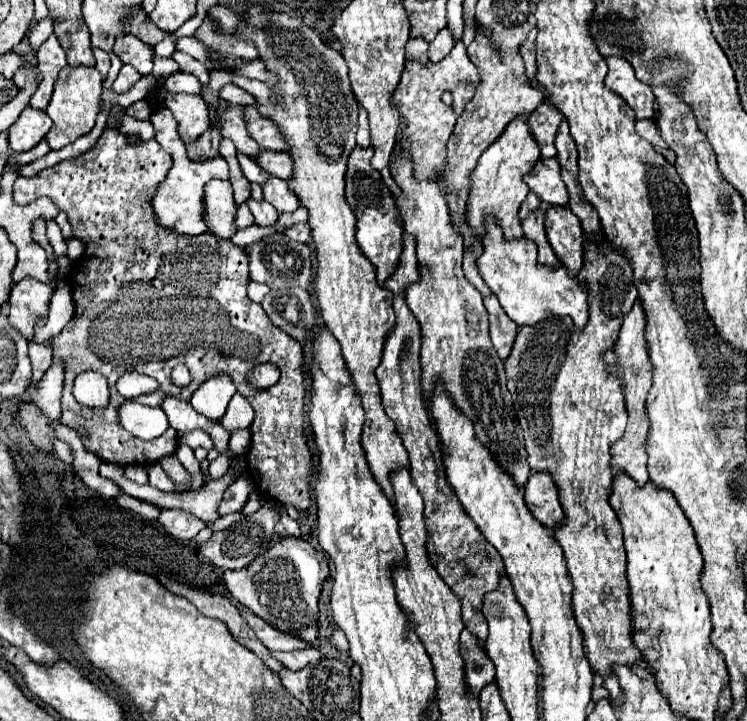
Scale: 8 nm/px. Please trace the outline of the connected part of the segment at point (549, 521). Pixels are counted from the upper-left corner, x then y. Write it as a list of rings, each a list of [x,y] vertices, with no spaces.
[[[540,471],[530,475],[528,483],[524,485],[524,501],[532,515],[548,529],[556,529],[562,519],[564,511],[558,501],[558,489],[554,479],[548,471]]]

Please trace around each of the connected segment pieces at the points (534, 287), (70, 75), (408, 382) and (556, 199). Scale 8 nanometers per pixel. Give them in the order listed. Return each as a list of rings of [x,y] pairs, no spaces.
[[[488,221],[488,233],[484,235],[482,247],[484,253],[478,259],[480,275],[512,321],[518,325],[534,325],[552,315],[568,315],[578,329],[586,325],[588,287],[562,267],[552,269],[540,265],[536,259],[536,245],[532,245],[532,241],[524,237],[520,241],[504,241],[504,237],[500,237],[500,229]]]
[[[64,67],[54,83],[54,93],[50,99],[50,105],[46,107],[46,113],[54,121],[52,129],[46,135],[46,141],[52,149],[62,149],[64,145],[76,141],[78,137],[86,135],[94,123],[96,115],[100,113],[100,91],[102,91],[102,79],[96,67]]]
[[[404,231],[402,245],[404,245],[404,249],[402,249],[398,267],[382,285],[384,289],[394,293],[396,325],[388,333],[388,341],[384,341],[384,353],[382,353],[382,361],[376,369],[376,377],[378,377],[380,389],[382,389],[382,403],[384,403],[386,415],[396,423],[396,429],[408,451],[410,473],[418,491],[452,491],[443,467],[441,463],[438,463],[438,461],[442,461],[438,433],[434,431],[432,423],[428,421],[428,415],[424,413],[424,403],[422,403],[422,393],[420,393],[420,325],[418,325],[414,313],[408,309],[406,295],[404,295],[406,287],[420,279],[420,273],[416,271],[418,269],[416,239]]]
[[[540,159],[534,169],[524,177],[524,183],[534,191],[542,201],[550,205],[566,205],[568,191],[564,181],[560,179],[558,159]]]

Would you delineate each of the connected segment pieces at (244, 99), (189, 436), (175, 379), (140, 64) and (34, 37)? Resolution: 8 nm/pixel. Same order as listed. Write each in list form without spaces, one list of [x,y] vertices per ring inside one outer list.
[[[232,83],[224,85],[224,87],[220,89],[220,95],[224,95],[224,101],[228,101],[228,103],[232,103],[232,105],[250,105],[250,103],[254,105],[254,103],[256,103],[256,99],[252,99],[250,93],[246,93],[244,89],[240,89],[240,87],[232,85]]]
[[[190,431],[190,433],[184,433],[184,435],[180,437],[180,443],[188,445],[190,449],[196,449],[196,447],[212,449],[212,441],[210,441],[210,437],[208,437],[204,431]]]
[[[178,365],[174,371],[172,371],[172,383],[176,385],[190,385],[192,377],[190,377],[190,371],[184,367],[184,365]]]
[[[126,33],[124,37],[118,37],[112,51],[120,57],[122,63],[132,65],[142,77],[152,73],[152,47],[142,43],[138,37]]]
[[[48,17],[48,19],[40,21],[40,23],[32,29],[32,33],[30,33],[30,43],[32,43],[32,47],[38,49],[50,35],[52,35],[52,19]]]

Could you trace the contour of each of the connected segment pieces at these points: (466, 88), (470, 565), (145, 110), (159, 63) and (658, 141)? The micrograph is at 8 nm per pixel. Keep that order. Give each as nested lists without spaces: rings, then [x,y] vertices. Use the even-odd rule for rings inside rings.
[[[456,43],[454,49],[438,63],[418,63],[412,59],[406,59],[406,67],[402,71],[400,83],[396,87],[394,95],[394,105],[398,107],[400,115],[406,121],[406,127],[402,131],[400,143],[396,147],[400,151],[408,151],[412,157],[412,173],[416,179],[430,179],[430,175],[440,173],[440,165],[444,165],[444,149],[446,141],[452,135],[452,129],[456,125],[456,119],[460,117],[464,105],[472,99],[476,85],[478,85],[478,73],[472,61],[466,55],[464,43]],[[450,91],[452,93],[452,105],[444,105],[442,93]]]
[[[456,499],[456,511],[452,513],[446,507],[434,505],[426,509],[426,527],[428,527],[428,555],[432,565],[438,569],[440,577],[448,583],[448,587],[460,597],[462,601],[462,619],[466,623],[466,629],[478,639],[478,645],[484,649],[486,635],[488,635],[488,623],[482,615],[482,595],[496,589],[500,575],[504,575],[504,565],[498,555],[498,551],[482,541],[482,533],[474,525],[474,521],[464,513],[460,501]],[[460,521],[460,527],[458,527]],[[480,569],[480,579],[478,579]]]
[[[142,99],[142,101],[134,103],[134,105],[130,105],[130,107],[126,109],[126,113],[128,113],[128,115],[132,115],[132,117],[136,117],[136,119],[148,119],[148,117],[150,117],[150,113],[152,113],[152,109],[150,109],[148,101],[146,101],[146,99]]]
[[[154,55],[154,77],[156,77],[156,79],[164,81],[166,77],[170,77],[170,75],[174,75],[174,73],[178,73],[178,71],[180,71],[180,67],[178,67],[178,63],[176,63],[172,57],[162,59],[162,57],[156,57],[156,55]]]
[[[642,119],[636,123],[636,129],[638,129],[638,135],[642,139],[648,139],[648,143],[652,143],[654,147],[666,147],[666,143],[662,141],[660,133],[658,133],[658,127],[652,119]]]

